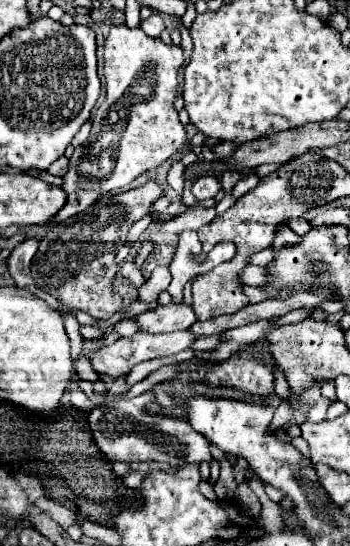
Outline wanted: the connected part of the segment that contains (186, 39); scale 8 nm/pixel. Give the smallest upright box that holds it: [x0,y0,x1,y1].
[174,16,192,65]

